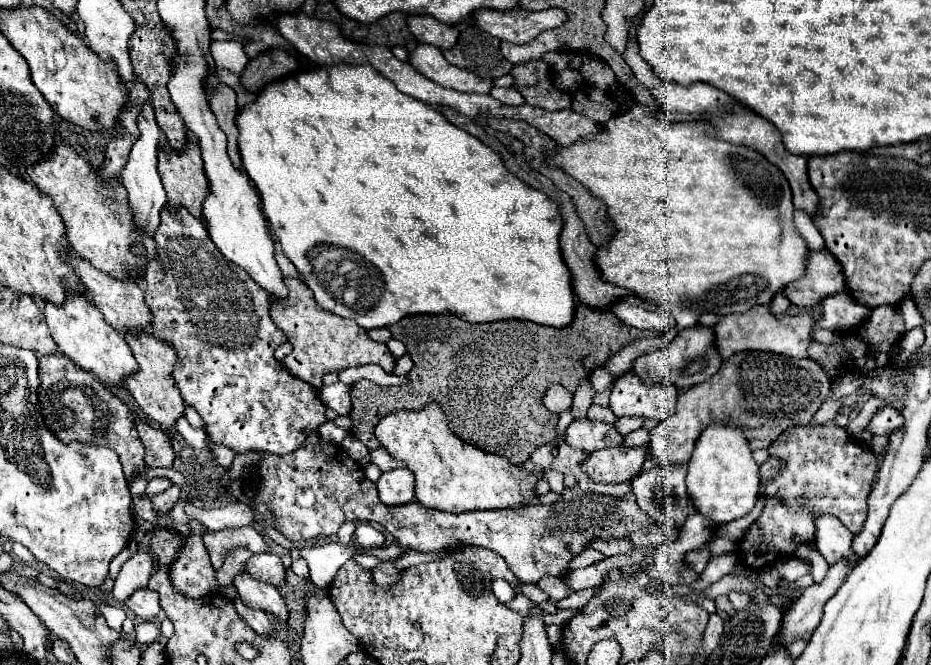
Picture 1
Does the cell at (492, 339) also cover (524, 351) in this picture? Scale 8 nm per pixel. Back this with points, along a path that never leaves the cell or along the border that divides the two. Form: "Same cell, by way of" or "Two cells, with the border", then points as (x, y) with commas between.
Same cell, by way of (508, 350)

